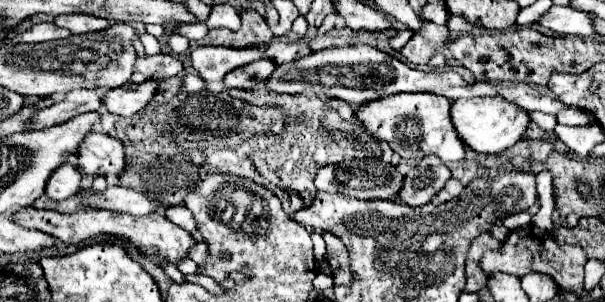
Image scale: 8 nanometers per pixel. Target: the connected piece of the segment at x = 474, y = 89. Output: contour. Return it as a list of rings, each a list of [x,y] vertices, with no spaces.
[[[360,43],[360,45],[348,45],[348,47],[330,47],[322,51],[312,51],[306,57],[300,57],[290,63],[276,65],[274,73],[264,81],[264,87],[276,93],[306,93],[312,91],[318,97],[330,97],[346,101],[352,109],[358,109],[360,105],[366,105],[368,101],[384,99],[394,93],[416,93],[416,91],[428,91],[436,95],[450,97],[452,101],[460,97],[482,97],[482,95],[502,95],[510,101],[516,101],[520,107],[528,111],[542,111],[558,115],[566,105],[558,101],[556,97],[550,97],[542,93],[540,89],[532,89],[530,85],[506,85],[506,83],[468,83],[464,81],[456,71],[440,71],[440,73],[426,73],[418,69],[410,69],[406,63],[396,59],[394,55],[388,55],[372,45]]]

